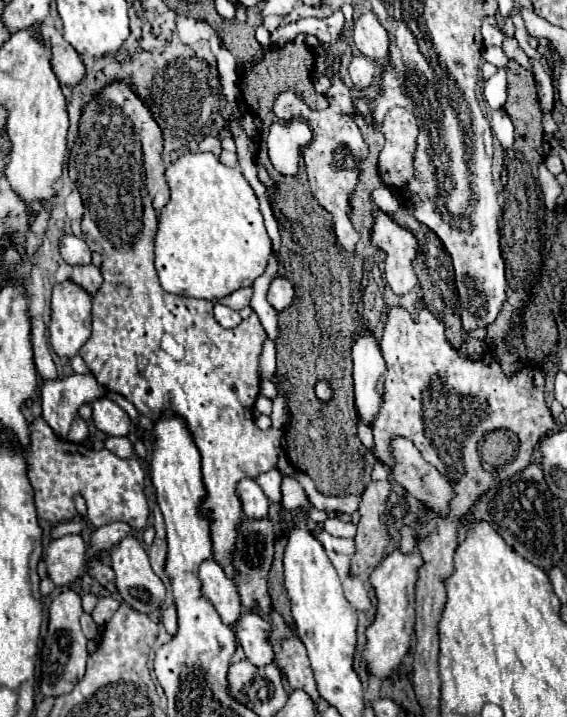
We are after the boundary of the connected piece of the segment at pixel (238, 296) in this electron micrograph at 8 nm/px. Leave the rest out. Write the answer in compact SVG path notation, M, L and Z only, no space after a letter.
M248 288L248 290L236 290L236 294L230 294L228 298L222 298L220 300L220 304L226 304L228 308L232 308L232 310L242 310L244 306L248 306L250 304L250 300L252 300L252 288Z

